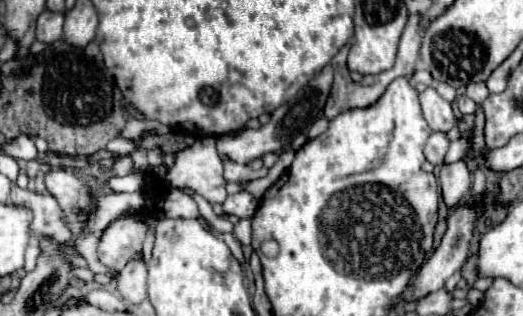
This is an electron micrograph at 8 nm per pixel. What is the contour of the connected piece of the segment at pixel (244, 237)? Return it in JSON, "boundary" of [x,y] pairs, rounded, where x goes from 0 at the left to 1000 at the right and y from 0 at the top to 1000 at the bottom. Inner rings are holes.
{"boundary":[[[484,687],[457,693],[457,706],[449,706],[449,718],[446,718],[446,750],[461,775],[480,775],[480,750],[484,750]]]}

